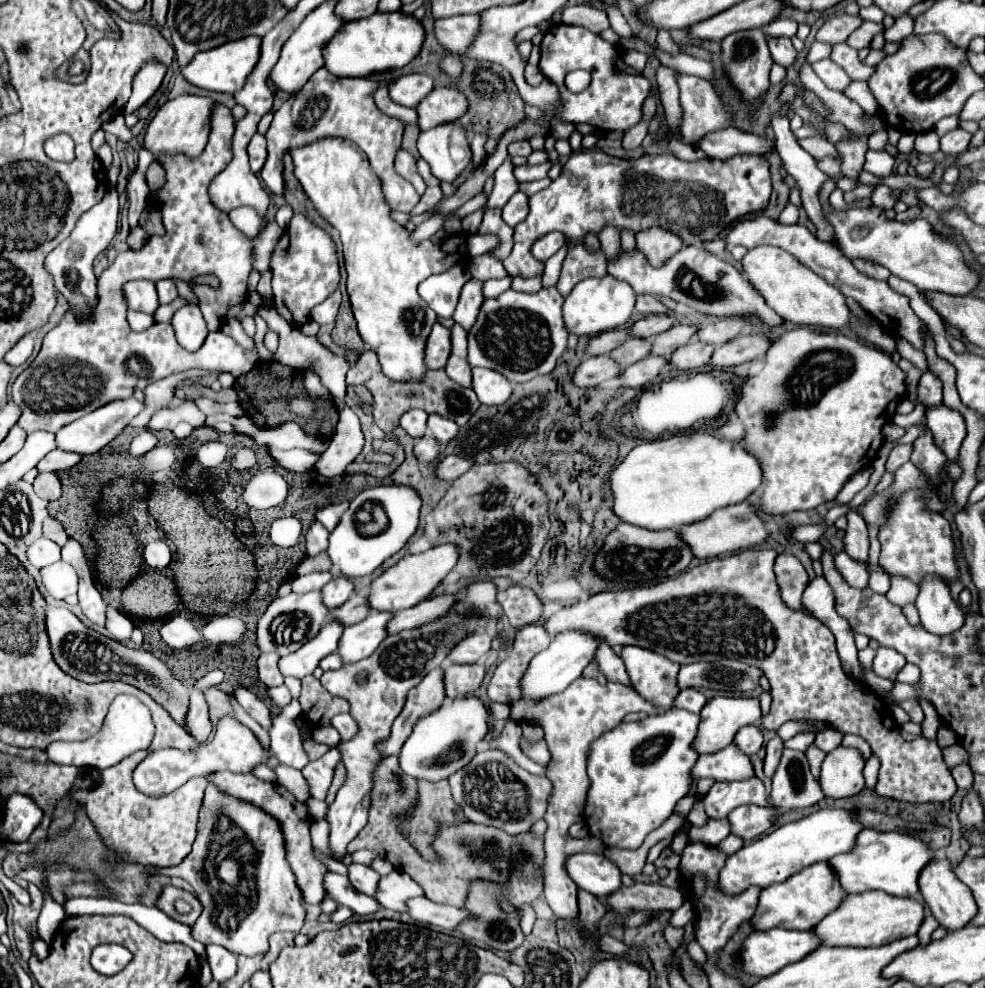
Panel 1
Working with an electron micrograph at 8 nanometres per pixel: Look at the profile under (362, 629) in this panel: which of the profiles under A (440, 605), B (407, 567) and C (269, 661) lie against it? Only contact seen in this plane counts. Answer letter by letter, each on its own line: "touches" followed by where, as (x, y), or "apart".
A: touches (388, 624)
B: touches (383, 611)
C: apart

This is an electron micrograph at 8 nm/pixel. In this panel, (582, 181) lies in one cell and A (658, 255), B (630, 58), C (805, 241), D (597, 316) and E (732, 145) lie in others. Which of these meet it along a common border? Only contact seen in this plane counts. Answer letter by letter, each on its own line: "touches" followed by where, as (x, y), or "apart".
A: touches (664, 228)
B: apart
C: touches (740, 218)
D: touches (583, 279)
E: touches (737, 154)

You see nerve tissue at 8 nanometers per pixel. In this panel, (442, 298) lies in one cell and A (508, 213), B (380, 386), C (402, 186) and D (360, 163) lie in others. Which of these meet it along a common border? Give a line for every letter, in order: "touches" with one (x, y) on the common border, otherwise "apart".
A: apart
B: apart
C: apart
D: touches (430, 276)

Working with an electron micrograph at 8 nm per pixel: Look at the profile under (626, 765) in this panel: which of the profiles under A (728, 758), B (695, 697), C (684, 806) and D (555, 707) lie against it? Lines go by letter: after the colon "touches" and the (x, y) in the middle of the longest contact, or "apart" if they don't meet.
A: touches (693, 767)
B: touches (686, 710)
C: touches (681, 798)
D: touches (586, 766)

